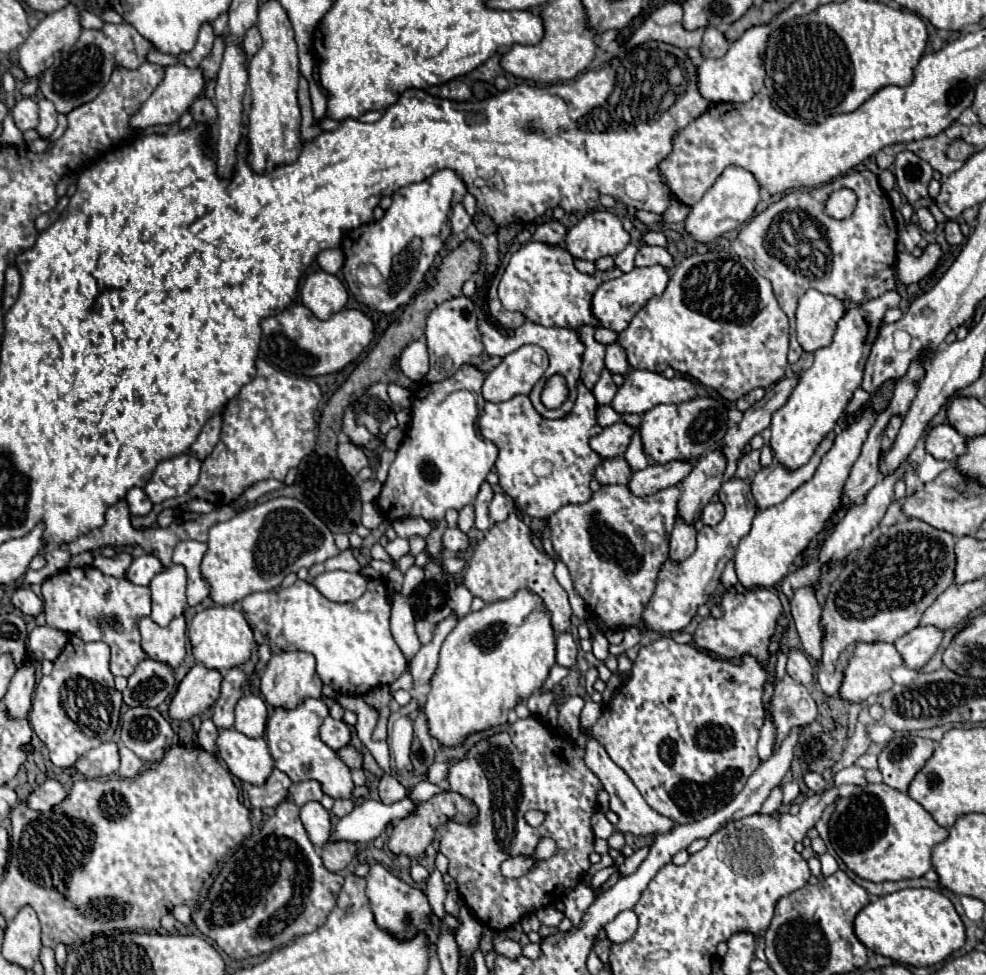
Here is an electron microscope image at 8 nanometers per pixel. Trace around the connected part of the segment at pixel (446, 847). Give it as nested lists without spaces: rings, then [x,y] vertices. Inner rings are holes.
[[[530,715],[526,719],[514,721],[508,731],[496,733],[488,739],[482,739],[478,745],[470,749],[470,753],[450,767],[448,773],[450,789],[468,797],[478,807],[478,817],[474,825],[464,825],[456,821],[448,821],[438,827],[440,835],[440,851],[448,857],[448,873],[456,879],[458,891],[466,905],[478,915],[478,919],[490,929],[504,931],[510,925],[518,923],[524,915],[534,913],[546,905],[554,905],[564,897],[564,891],[576,887],[582,881],[582,875],[590,867],[588,855],[594,851],[594,833],[590,827],[590,817],[594,813],[596,793],[602,789],[602,783],[584,763],[584,749],[576,747],[572,741],[564,741],[558,733],[546,729],[546,725]],[[528,809],[538,809],[546,813],[546,821],[534,829],[524,821],[524,813]],[[542,837],[552,837],[558,843],[558,851],[552,859],[536,863],[532,871],[528,871],[520,879],[506,879],[500,873],[500,863],[518,853],[532,853]]]

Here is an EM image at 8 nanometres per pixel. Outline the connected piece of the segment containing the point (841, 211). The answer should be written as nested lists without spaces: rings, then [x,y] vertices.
[[[838,189],[830,195],[828,205],[826,205],[826,213],[830,213],[830,217],[842,219],[854,211],[854,205],[856,205],[854,193],[850,193],[850,189]]]

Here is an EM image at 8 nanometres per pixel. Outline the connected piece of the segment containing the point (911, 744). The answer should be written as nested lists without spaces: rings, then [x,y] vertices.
[[[896,735],[878,755],[884,783],[906,793],[914,775],[934,753],[934,741],[916,735]]]

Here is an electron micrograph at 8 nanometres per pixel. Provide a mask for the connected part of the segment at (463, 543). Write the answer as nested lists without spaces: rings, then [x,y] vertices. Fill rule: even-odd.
[[[446,529],[442,543],[444,543],[444,549],[450,549],[454,553],[462,553],[468,549],[470,537],[466,533],[462,533],[460,529]]]

